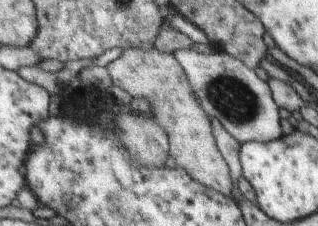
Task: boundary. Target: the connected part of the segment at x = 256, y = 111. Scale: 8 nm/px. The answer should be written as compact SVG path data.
M195 49L175 50L175 52L171 53L171 56L179 64L179 68L183 72L183 78L189 84L189 90L191 90L193 98L197 100L197 104L201 106L201 110L211 120L215 118L237 142L267 142L280 138L282 132L279 126L279 119L284 114L273 100L272 90L268 84L261 81L255 75L253 69L245 67L241 61L217 50L210 54L196 52Z

